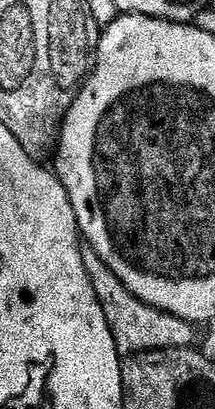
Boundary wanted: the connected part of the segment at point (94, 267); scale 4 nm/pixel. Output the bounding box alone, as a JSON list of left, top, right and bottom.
[80,245,197,357]

